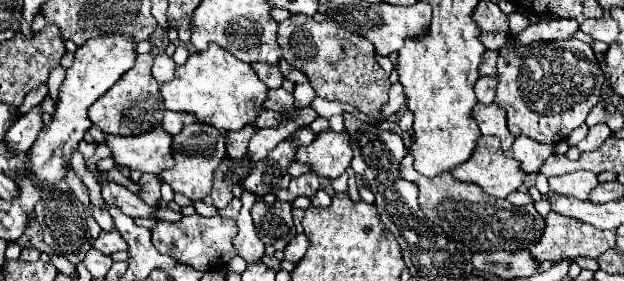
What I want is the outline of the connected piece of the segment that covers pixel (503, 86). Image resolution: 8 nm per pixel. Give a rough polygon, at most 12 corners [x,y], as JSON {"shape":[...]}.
{"shape":[[589,44],[505,46],[495,104],[559,144],[601,100]]}

